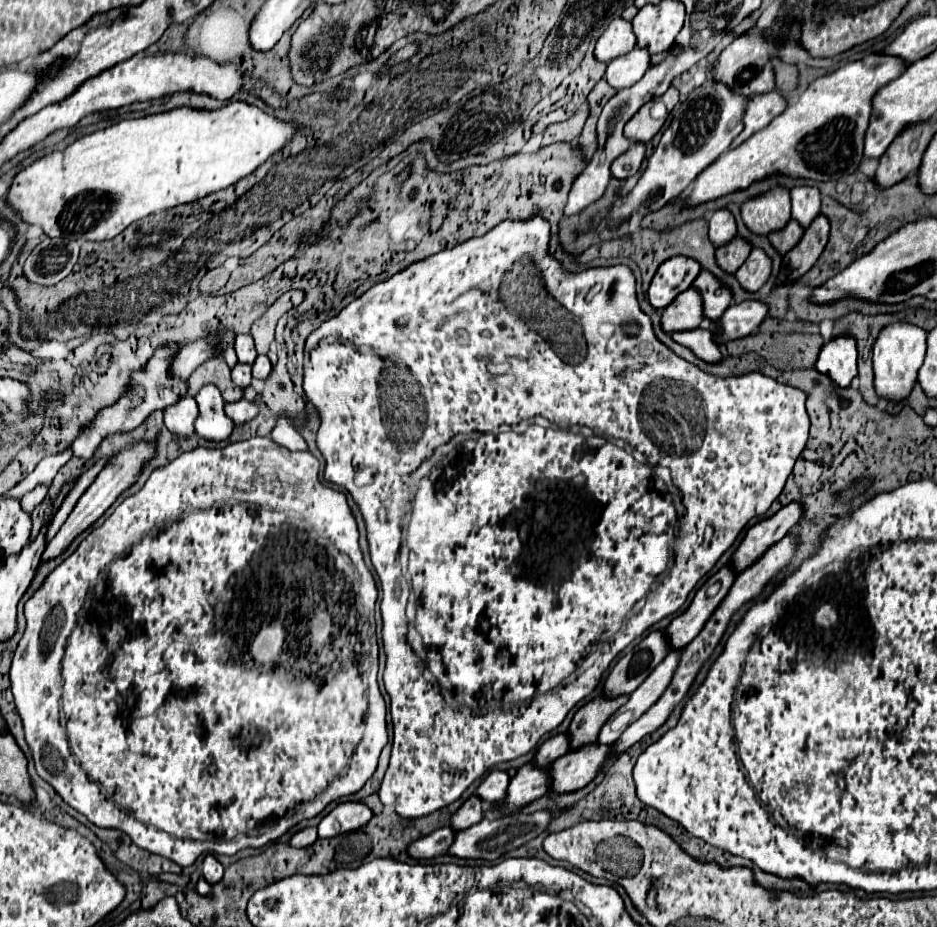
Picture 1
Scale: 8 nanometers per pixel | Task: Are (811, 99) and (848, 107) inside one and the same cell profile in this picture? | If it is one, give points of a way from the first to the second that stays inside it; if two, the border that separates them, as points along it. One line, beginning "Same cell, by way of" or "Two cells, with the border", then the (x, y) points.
Same cell, by way of (830, 102)

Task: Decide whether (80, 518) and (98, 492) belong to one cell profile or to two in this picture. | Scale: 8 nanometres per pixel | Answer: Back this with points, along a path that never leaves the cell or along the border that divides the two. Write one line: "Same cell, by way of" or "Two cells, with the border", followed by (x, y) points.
Same cell, by way of (92, 506)

